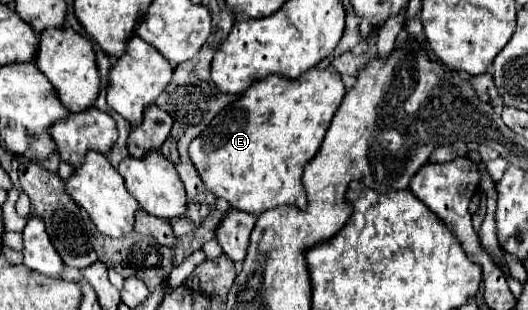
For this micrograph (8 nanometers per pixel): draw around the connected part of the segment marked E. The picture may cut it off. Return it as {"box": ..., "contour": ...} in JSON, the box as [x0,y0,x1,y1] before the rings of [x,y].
{"box":[189,67,343,213],"contour":[[[315,67],[299,79],[269,75],[257,81],[191,141],[189,155],[203,185],[239,211],[263,213],[279,205],[305,209],[301,171],[319,151],[343,95],[341,77]]]}

